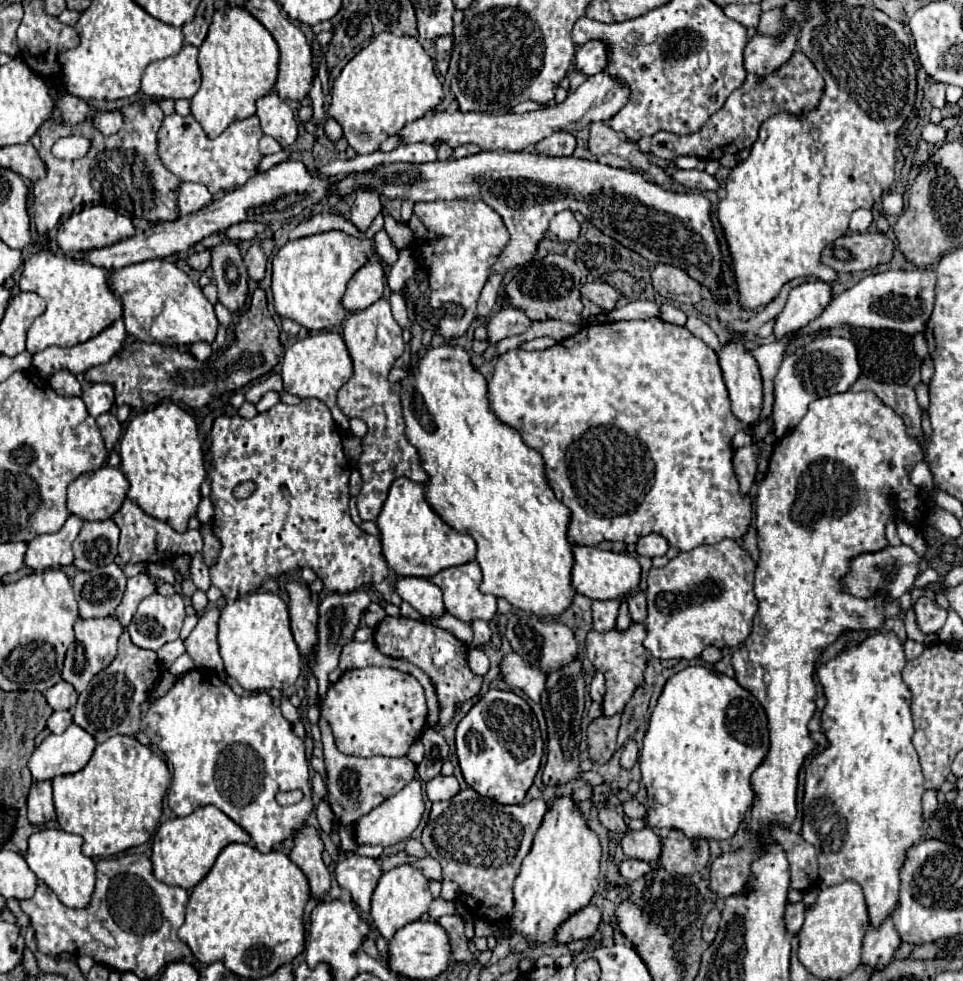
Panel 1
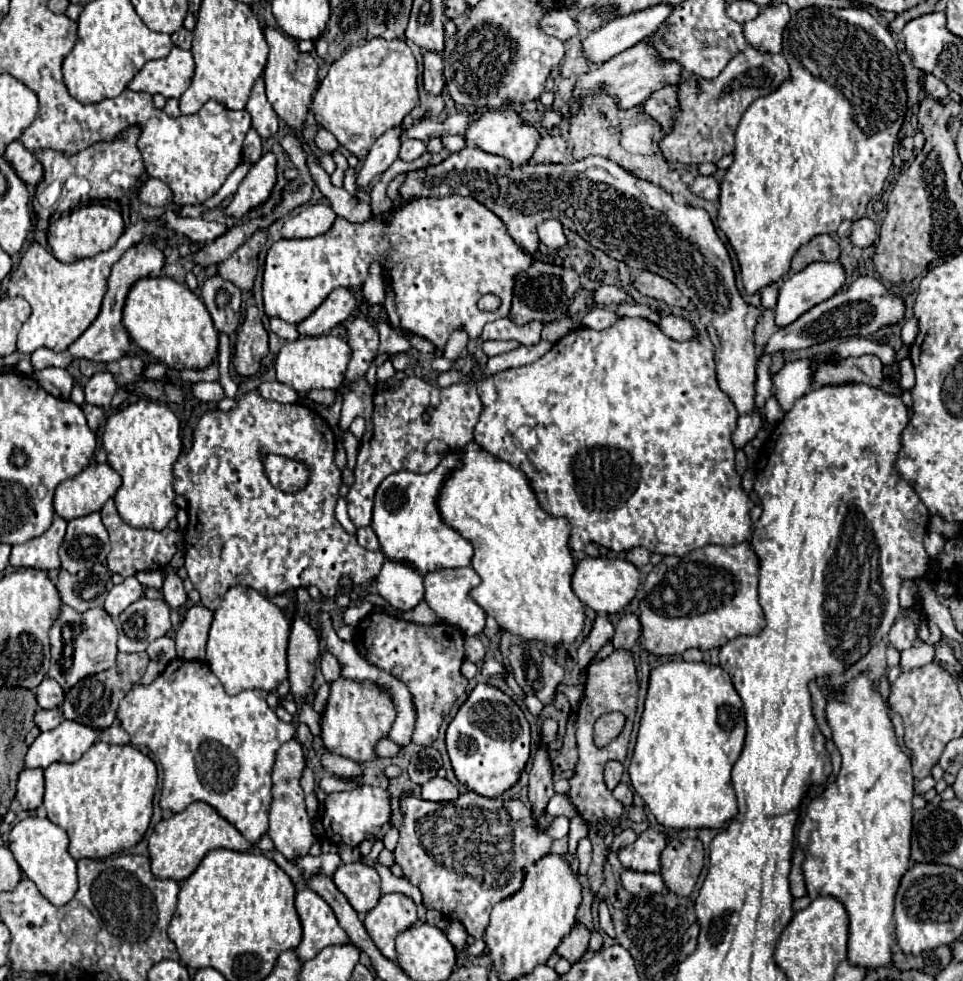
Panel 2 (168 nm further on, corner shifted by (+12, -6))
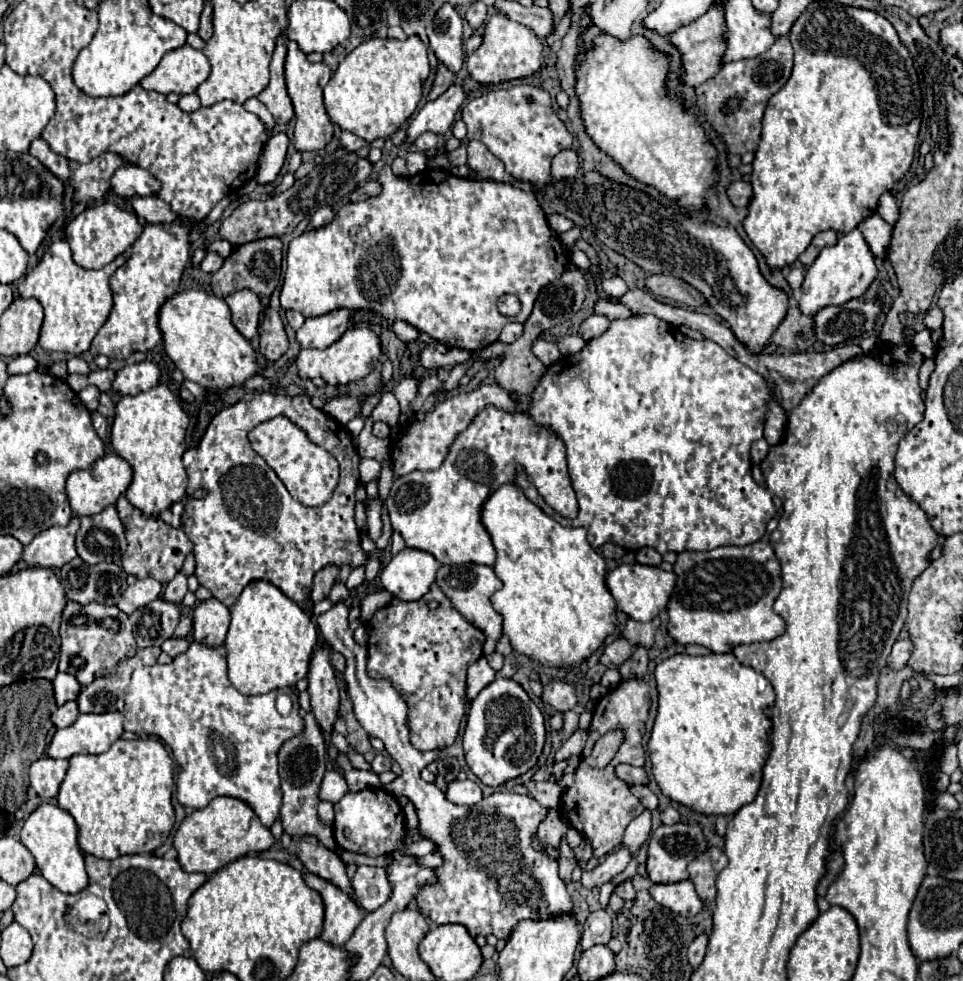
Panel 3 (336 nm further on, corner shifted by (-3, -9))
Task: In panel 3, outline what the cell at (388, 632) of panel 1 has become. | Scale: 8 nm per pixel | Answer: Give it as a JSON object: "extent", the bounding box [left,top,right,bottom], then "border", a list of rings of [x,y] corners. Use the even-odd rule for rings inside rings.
{"extent":[366,584,486,750],"border":[[[432,584],[428,596],[418,602],[402,602],[398,598],[392,600],[390,606],[380,608],[366,624],[368,630],[368,674],[374,678],[388,678],[396,684],[404,700],[408,700],[410,706],[410,732],[412,732],[412,744],[418,750],[442,750],[454,744],[460,722],[466,714],[466,674],[468,666],[474,664],[480,654],[486,636],[472,626],[460,612],[456,612],[450,604],[450,600],[444,596],[444,592]],[[428,602],[438,602],[436,610],[428,608]]]}

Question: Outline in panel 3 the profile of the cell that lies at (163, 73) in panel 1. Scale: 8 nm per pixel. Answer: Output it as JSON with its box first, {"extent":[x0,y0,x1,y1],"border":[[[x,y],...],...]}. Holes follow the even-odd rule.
{"extent":[140,46,210,96],"border":[[[182,46],[168,52],[156,70],[146,76],[140,86],[144,90],[156,90],[160,94],[176,92],[178,96],[192,94],[210,76],[210,62],[202,50]]]}

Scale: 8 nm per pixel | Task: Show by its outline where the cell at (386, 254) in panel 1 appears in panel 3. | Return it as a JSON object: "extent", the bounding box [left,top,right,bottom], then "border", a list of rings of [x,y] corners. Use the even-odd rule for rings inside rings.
{"extent":[392,320,418,342],"border":[[[396,320],[396,322],[392,324],[392,328],[394,328],[396,336],[398,336],[402,342],[412,342],[412,340],[416,340],[416,338],[418,338],[418,330],[416,330],[416,328],[412,328],[410,324],[402,322],[402,320]]]}

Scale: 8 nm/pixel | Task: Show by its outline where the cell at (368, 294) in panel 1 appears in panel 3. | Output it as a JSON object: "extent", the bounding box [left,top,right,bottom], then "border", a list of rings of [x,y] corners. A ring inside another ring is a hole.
{"extent":[296,308,352,348],"border":[[[338,308],[316,318],[306,318],[304,326],[296,332],[296,338],[302,348],[328,348],[348,330],[350,318],[352,312],[348,308]]]}

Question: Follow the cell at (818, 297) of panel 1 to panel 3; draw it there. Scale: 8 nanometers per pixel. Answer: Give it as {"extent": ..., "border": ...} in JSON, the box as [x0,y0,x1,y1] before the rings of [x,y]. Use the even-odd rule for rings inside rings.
{"extent":[798,228,878,316],"border":[[[856,228],[844,236],[838,238],[836,246],[828,246],[820,252],[820,256],[814,260],[814,264],[806,270],[804,282],[802,282],[802,298],[798,302],[798,308],[802,314],[812,316],[818,310],[832,306],[832,304],[846,304],[852,298],[860,298],[866,288],[876,278],[878,270],[874,264],[874,256],[862,236],[862,232]]]}

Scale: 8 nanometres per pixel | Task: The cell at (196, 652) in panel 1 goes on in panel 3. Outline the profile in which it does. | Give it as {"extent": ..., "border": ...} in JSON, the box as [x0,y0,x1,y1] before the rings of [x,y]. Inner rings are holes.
{"extent":[192,598,230,648],"border":[[[210,598],[206,602],[196,604],[194,630],[192,630],[196,642],[208,648],[222,646],[228,632],[228,624],[230,624],[230,612],[220,600]]]}

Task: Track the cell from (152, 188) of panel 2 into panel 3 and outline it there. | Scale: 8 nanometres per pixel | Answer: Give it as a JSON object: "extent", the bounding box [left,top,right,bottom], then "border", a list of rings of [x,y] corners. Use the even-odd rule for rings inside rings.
{"extent":[110,164,162,198],"border":[[[130,164],[124,168],[118,168],[110,180],[112,190],[124,198],[132,196],[158,196],[158,190],[162,184],[144,168]]]}

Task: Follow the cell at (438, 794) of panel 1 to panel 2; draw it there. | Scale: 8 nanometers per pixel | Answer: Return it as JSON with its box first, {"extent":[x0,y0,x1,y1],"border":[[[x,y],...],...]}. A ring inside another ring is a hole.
{"extent":[421,777,459,801],"border":[[[435,777],[423,785],[421,797],[427,801],[455,801],[459,797],[459,791],[451,781]]]}

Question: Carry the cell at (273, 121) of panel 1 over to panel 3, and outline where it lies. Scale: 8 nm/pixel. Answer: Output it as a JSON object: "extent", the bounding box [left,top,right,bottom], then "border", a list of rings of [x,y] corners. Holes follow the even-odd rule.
{"extent":[258,36,294,124],"border":[[[280,36],[270,63],[270,84],[258,96],[258,100],[274,116],[276,124],[286,124],[294,118],[292,102],[286,94],[286,84],[284,84],[284,58],[286,58],[286,44],[284,44],[284,36]]]}

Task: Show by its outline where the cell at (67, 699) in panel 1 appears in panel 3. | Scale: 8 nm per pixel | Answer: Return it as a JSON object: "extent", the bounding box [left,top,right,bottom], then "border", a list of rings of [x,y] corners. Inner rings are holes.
{"extent":[52,672,80,706],"border":[[[58,672],[58,676],[54,678],[52,684],[54,684],[54,698],[56,698],[56,704],[58,706],[64,706],[66,702],[78,698],[80,684],[76,682],[74,676],[68,676],[64,672]]]}

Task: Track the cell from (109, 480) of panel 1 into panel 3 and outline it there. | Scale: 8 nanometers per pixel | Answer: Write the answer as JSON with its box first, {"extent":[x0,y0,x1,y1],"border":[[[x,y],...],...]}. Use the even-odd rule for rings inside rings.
{"extent":[66,454,132,518],"border":[[[116,454],[102,456],[92,468],[74,472],[68,478],[68,482],[66,482],[66,494],[68,494],[70,508],[72,508],[72,512],[78,518],[82,518],[82,516],[96,516],[104,508],[116,504],[116,500],[128,490],[130,482],[132,482],[132,468],[130,468],[130,464],[124,458],[120,458]]]}

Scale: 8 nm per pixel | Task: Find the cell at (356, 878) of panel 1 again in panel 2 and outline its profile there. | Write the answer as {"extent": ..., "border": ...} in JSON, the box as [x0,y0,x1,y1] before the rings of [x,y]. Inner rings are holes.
{"extent":[333,863,381,913],"border":[[[363,863],[339,865],[333,881],[357,913],[371,911],[381,897],[379,873]]]}

